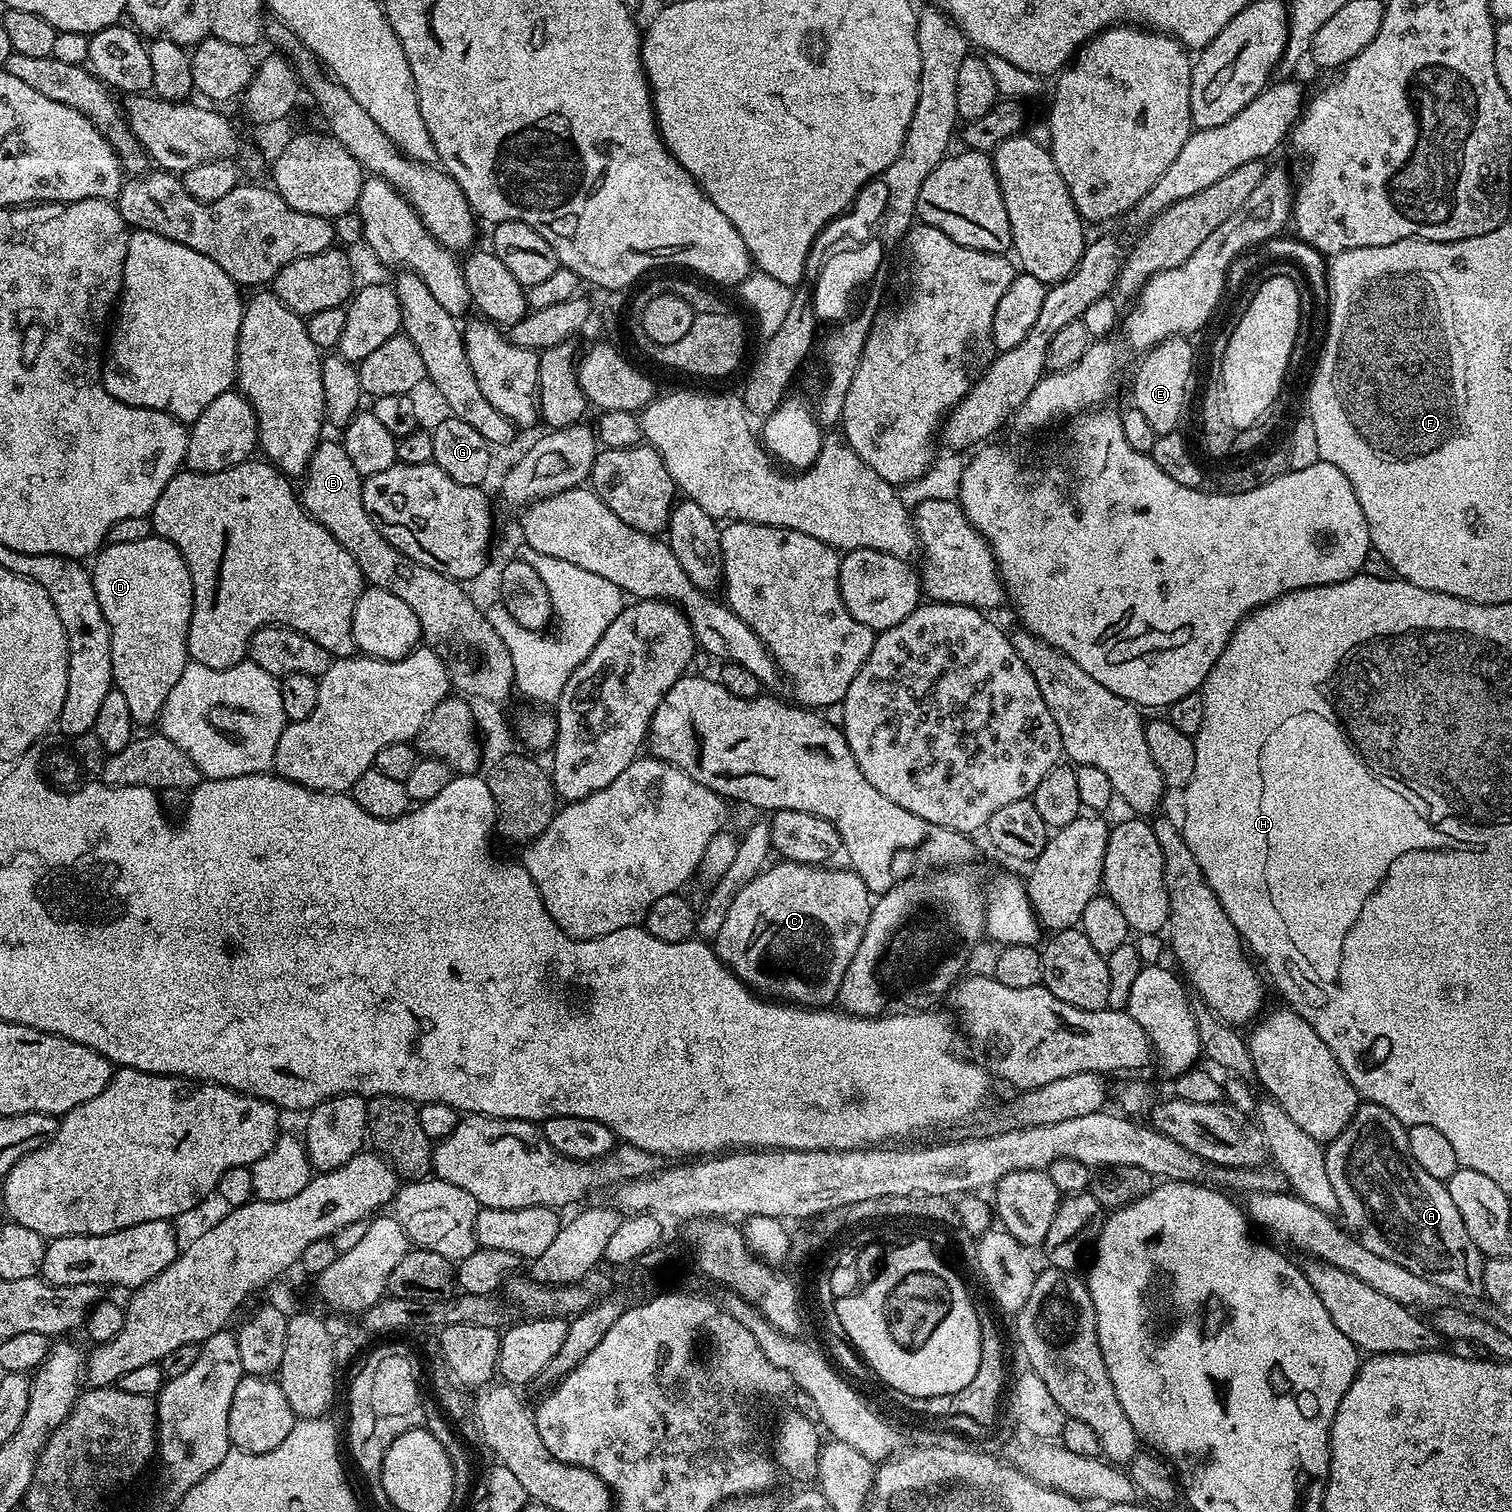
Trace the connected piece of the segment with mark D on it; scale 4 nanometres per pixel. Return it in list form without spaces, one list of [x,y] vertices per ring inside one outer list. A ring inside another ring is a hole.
[[[155,534],[142,538],[142,542],[122,542],[121,544],[108,544],[101,547],[100,551],[95,553],[92,562],[90,571],[92,573],[94,594],[98,594],[98,606],[102,606],[102,614],[106,618],[110,630],[110,662],[112,663],[113,685],[125,696],[126,702],[130,706],[133,725],[155,725],[159,721],[160,711],[166,702],[166,698],[170,698],[170,690],[174,690],[178,678],[182,678],[182,670],[190,662],[188,655],[188,627],[192,617],[192,579],[190,578],[190,570],[186,566],[180,551],[168,540],[164,540],[161,536]]]

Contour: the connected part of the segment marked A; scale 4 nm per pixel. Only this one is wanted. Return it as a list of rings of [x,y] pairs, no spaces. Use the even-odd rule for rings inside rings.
[[[1361,1103],[1342,1134],[1327,1141],[1324,1157],[1330,1186],[1334,1186],[1336,1196],[1342,1197],[1342,1216],[1352,1223],[1352,1235],[1362,1242],[1362,1246],[1366,1246],[1366,1250],[1370,1250],[1370,1254],[1398,1262],[1398,1266],[1434,1282],[1445,1293],[1478,1298],[1484,1296],[1482,1265],[1486,1258],[1470,1239],[1466,1225],[1462,1222],[1462,1214],[1458,1214],[1458,1206],[1454,1206],[1450,1199],[1447,1183],[1430,1178],[1430,1174],[1426,1174],[1426,1170],[1414,1162],[1408,1145],[1408,1128],[1398,1122],[1398,1118],[1394,1118],[1386,1106]],[[1344,1176],[1348,1176],[1349,1186],[1356,1192],[1344,1193]]]

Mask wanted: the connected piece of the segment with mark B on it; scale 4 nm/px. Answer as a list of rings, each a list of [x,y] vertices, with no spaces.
[[[321,439],[308,462],[307,471],[302,476],[304,485],[299,485],[300,503],[310,516],[330,530],[334,538],[358,562],[360,572],[365,576],[366,570],[372,570],[372,562],[378,562],[380,556],[386,556],[386,548],[396,549],[374,526],[370,514],[366,514],[366,506],[362,502],[363,479],[354,470],[354,462],[350,462],[350,454],[346,454],[343,443],[339,439]]]

